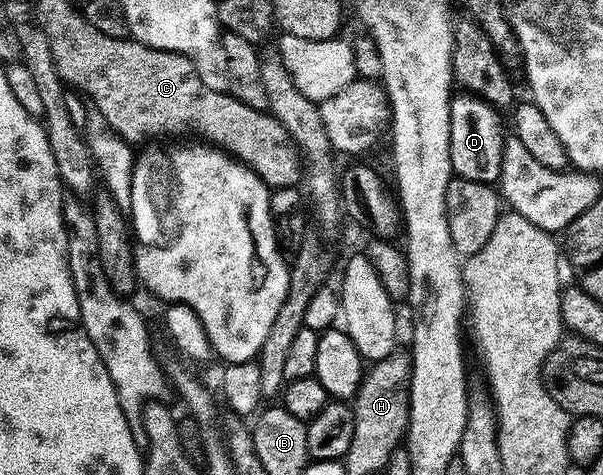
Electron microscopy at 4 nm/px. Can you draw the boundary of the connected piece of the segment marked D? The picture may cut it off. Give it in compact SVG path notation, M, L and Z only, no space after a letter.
M468 92L454 97L453 103L449 106L449 123L451 124L449 155L456 177L490 184L498 181L503 145L500 117L502 118L502 115L481 97Z

